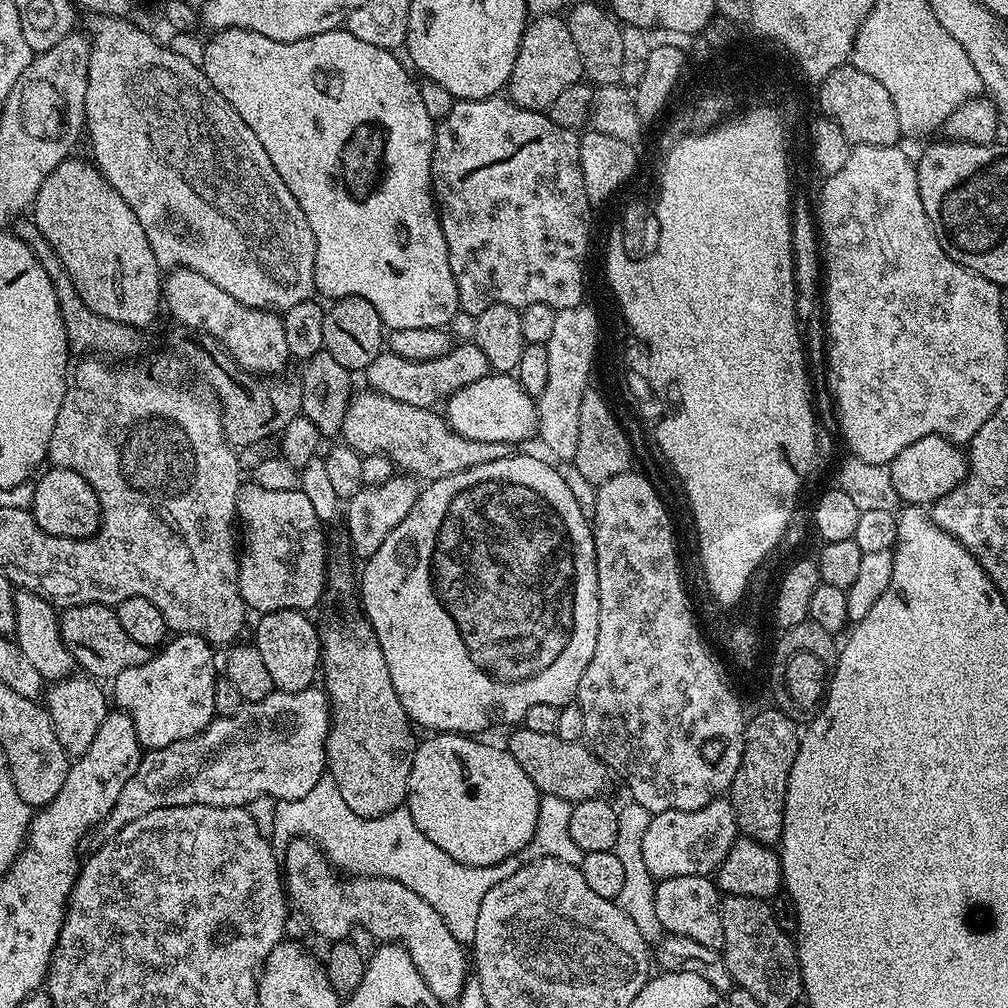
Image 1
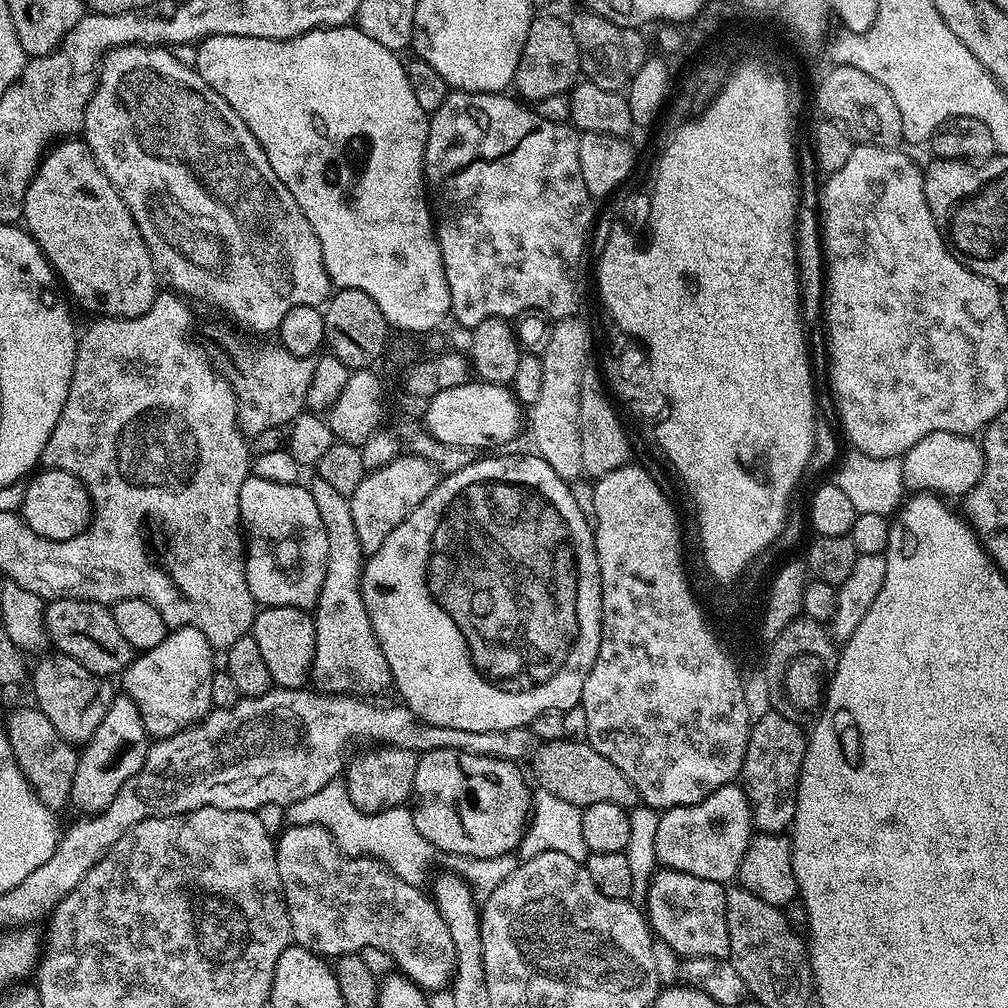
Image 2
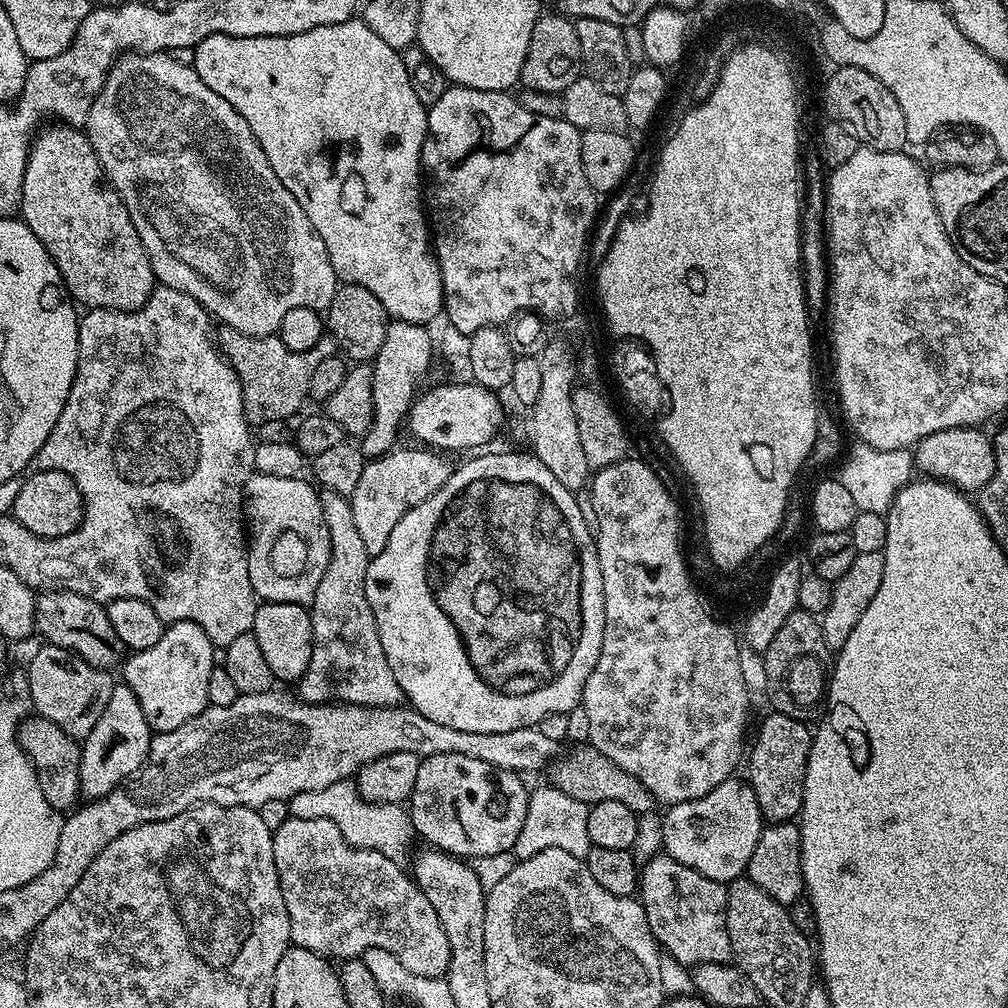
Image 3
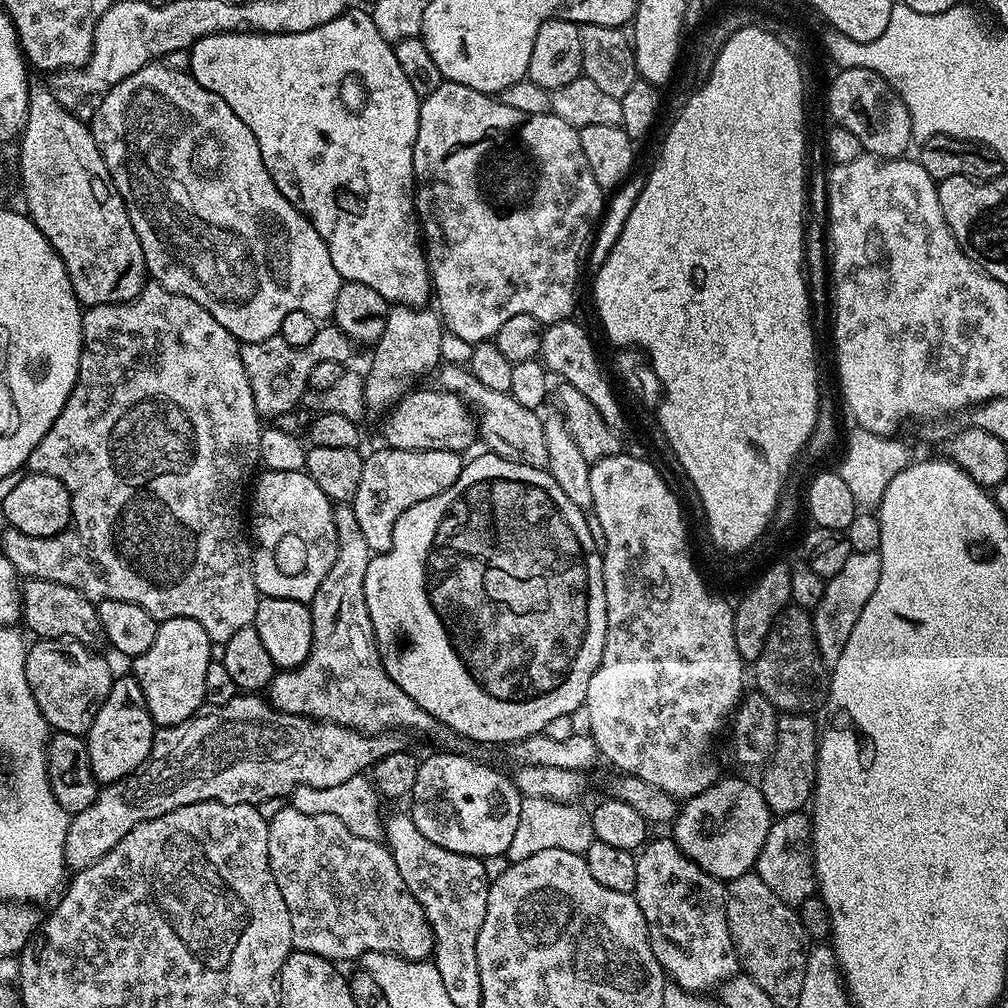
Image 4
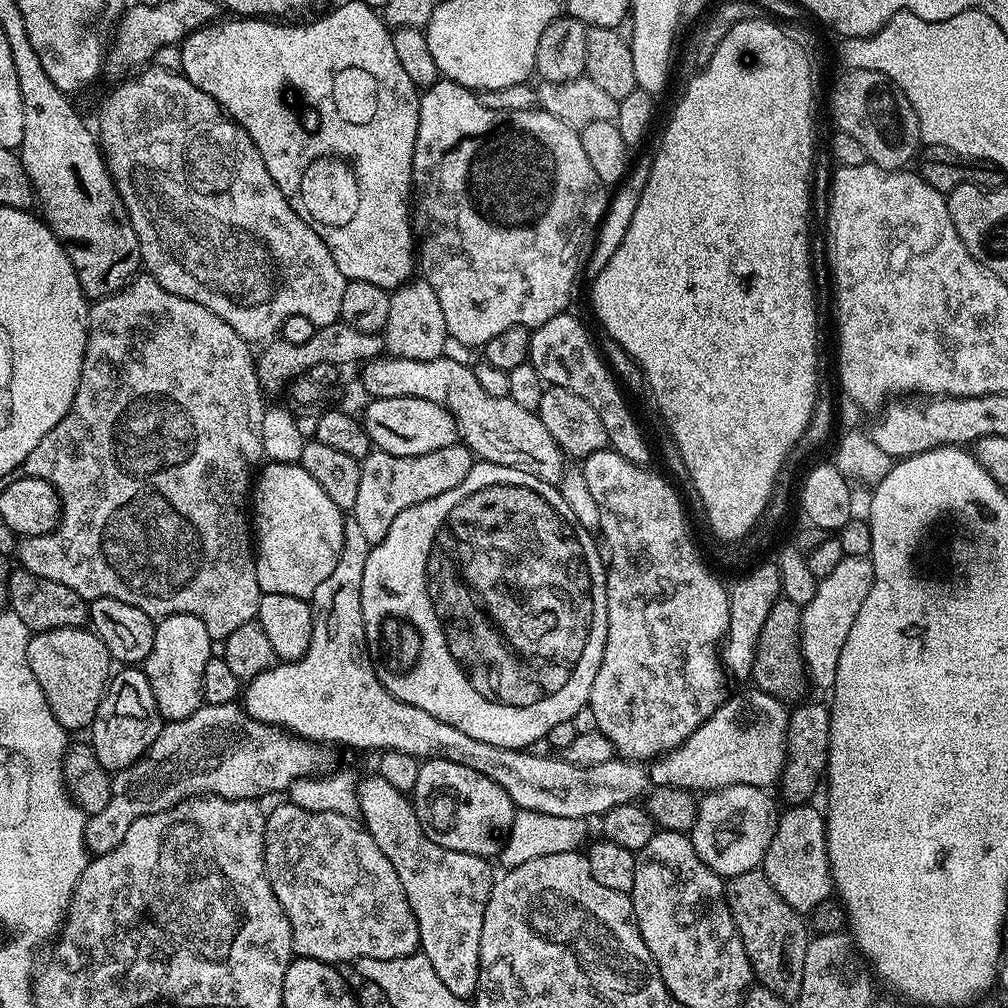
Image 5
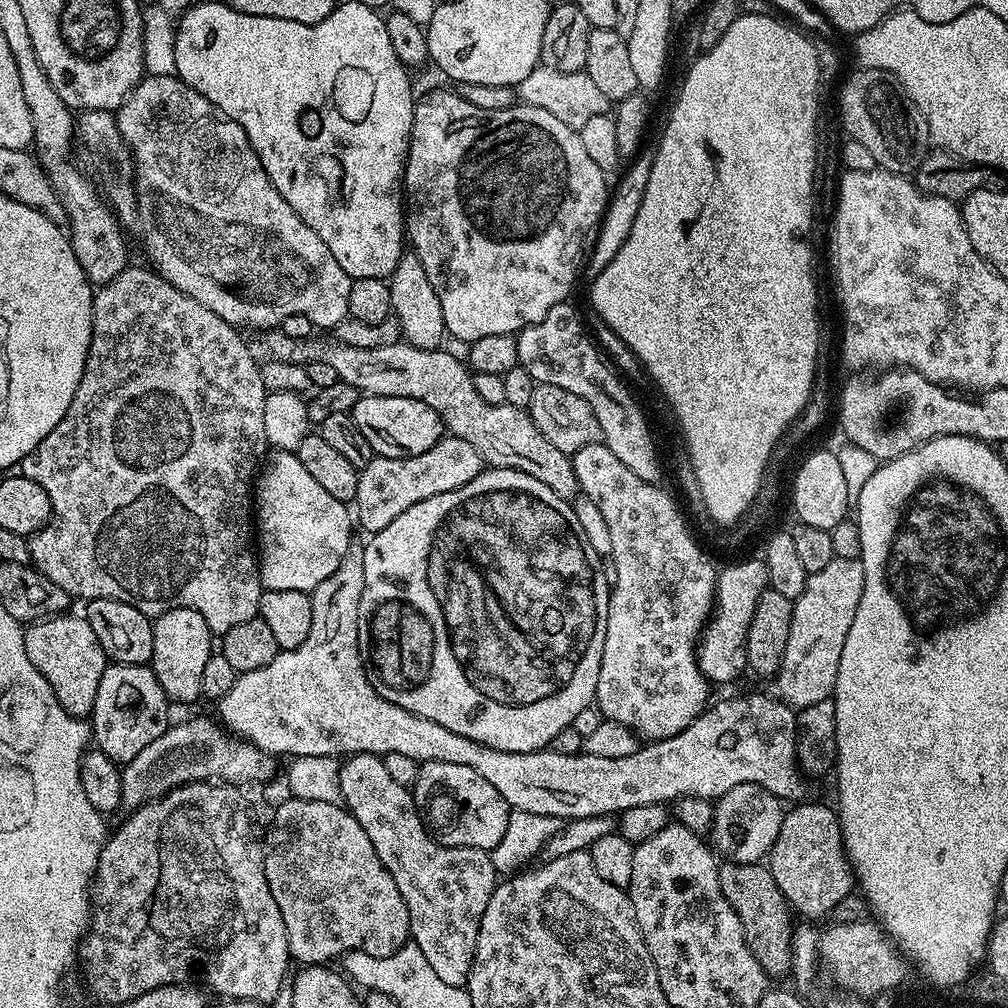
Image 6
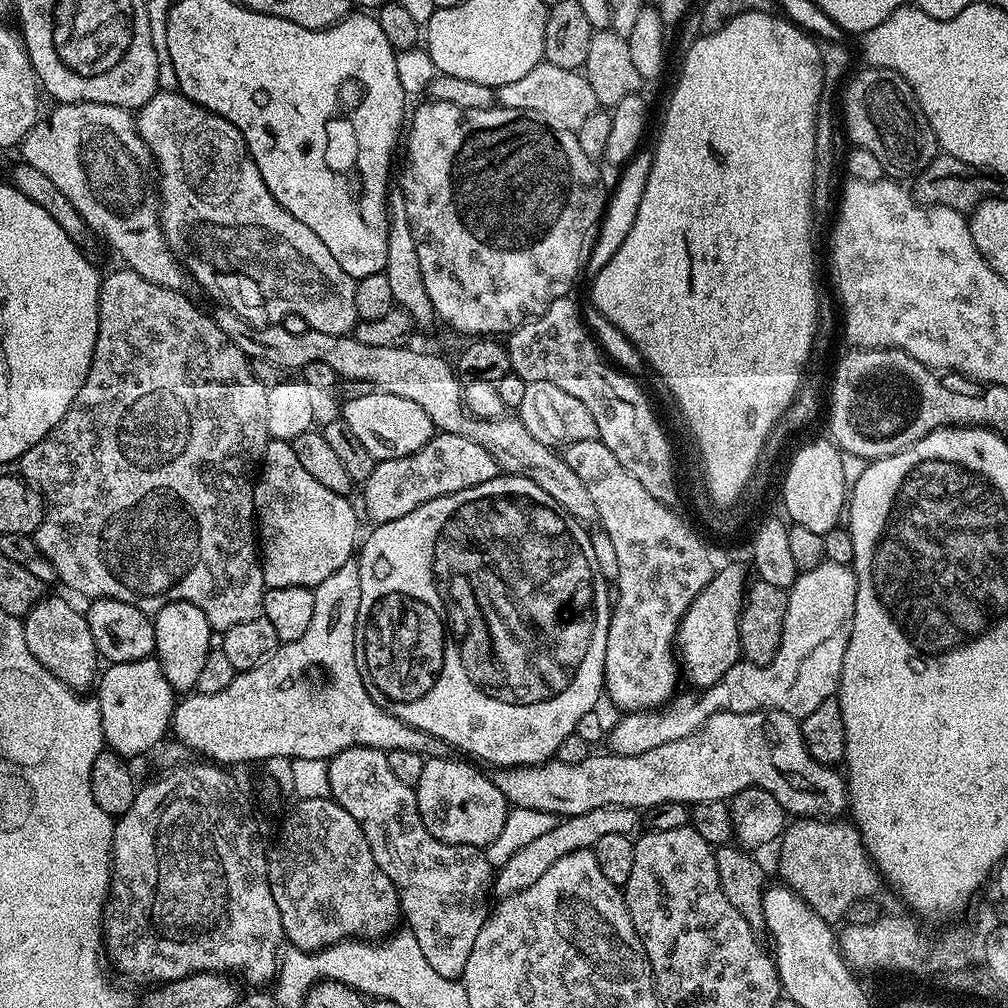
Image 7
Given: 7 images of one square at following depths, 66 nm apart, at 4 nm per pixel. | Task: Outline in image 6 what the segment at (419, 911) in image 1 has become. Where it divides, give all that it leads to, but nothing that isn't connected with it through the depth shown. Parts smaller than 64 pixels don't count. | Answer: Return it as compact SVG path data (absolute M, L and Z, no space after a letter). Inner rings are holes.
M295 798L278 805L271 813L272 825L268 832L263 833L264 842L264 869L266 870L266 882L270 886L270 894L274 894L274 902L278 902L278 910L282 910L282 922L286 922L286 938L288 939L288 955L297 965L310 964L327 965L332 959L343 957L346 952L365 952L375 956L389 956L394 954L406 943L409 943L412 931L410 930L410 914L406 910L406 902L402 902L402 894L398 894L398 886L394 886L394 878L386 866L382 866L382 858L374 850L374 842L358 826L358 822L347 808L340 804L330 802L310 802L309 800L297 800Z

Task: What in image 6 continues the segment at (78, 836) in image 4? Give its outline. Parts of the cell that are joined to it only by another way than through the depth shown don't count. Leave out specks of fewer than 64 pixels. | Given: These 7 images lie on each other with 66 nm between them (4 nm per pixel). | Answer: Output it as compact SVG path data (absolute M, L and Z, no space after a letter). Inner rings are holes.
M200 716L197 720L184 720L181 724L173 723L161 736L154 738L154 742L150 742L150 746L146 746L146 750L142 750L142 754L138 754L138 758L123 765L120 773L122 778L120 808L135 810L142 807L143 804L159 800L161 796L174 791L175 788L181 788L183 784L219 782L233 786L245 786L244 784L260 786L277 775L277 757L273 756L271 752L264 752L248 740L241 740L239 736L221 727L215 719L212 720Z

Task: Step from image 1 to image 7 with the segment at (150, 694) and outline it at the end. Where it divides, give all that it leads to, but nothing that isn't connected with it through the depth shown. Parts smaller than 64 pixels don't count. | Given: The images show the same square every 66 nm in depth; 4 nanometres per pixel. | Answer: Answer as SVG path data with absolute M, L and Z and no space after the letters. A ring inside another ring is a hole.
M179 600L155 612L152 625L156 639L154 658L162 666L162 674L166 674L166 682L177 694L191 693L202 674L206 654L214 647L214 633L210 622L206 622L206 614L198 606Z

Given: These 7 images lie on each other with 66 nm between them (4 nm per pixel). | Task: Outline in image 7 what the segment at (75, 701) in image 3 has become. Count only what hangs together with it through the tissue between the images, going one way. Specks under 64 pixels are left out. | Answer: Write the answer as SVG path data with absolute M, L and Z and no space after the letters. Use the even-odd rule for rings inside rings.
M45 595L22 618L24 633L26 634L26 646L30 646L30 654L54 674L68 688L88 690L98 680L98 668L96 672L96 660L98 653L94 634L90 634L87 615L80 612L68 600L60 596Z

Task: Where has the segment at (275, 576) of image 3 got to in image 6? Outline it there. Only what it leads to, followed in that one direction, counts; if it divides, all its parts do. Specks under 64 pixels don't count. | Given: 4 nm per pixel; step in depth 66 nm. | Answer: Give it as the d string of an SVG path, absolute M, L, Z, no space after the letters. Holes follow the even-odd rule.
M273 451L254 480L254 532L258 537L260 583L267 590L302 590L311 593L334 570L353 544L354 516L348 504L338 502L298 462L295 452Z

